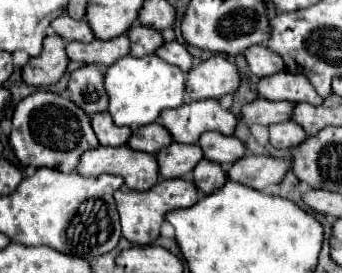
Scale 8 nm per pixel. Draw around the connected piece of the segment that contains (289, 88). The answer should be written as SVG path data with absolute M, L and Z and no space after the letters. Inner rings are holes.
M289 72L271 74L271 76L259 80L257 92L261 98L287 100L287 102L295 102L295 104L307 102L307 104L319 106L323 102L323 98L319 98L315 88L303 74L289 74Z

